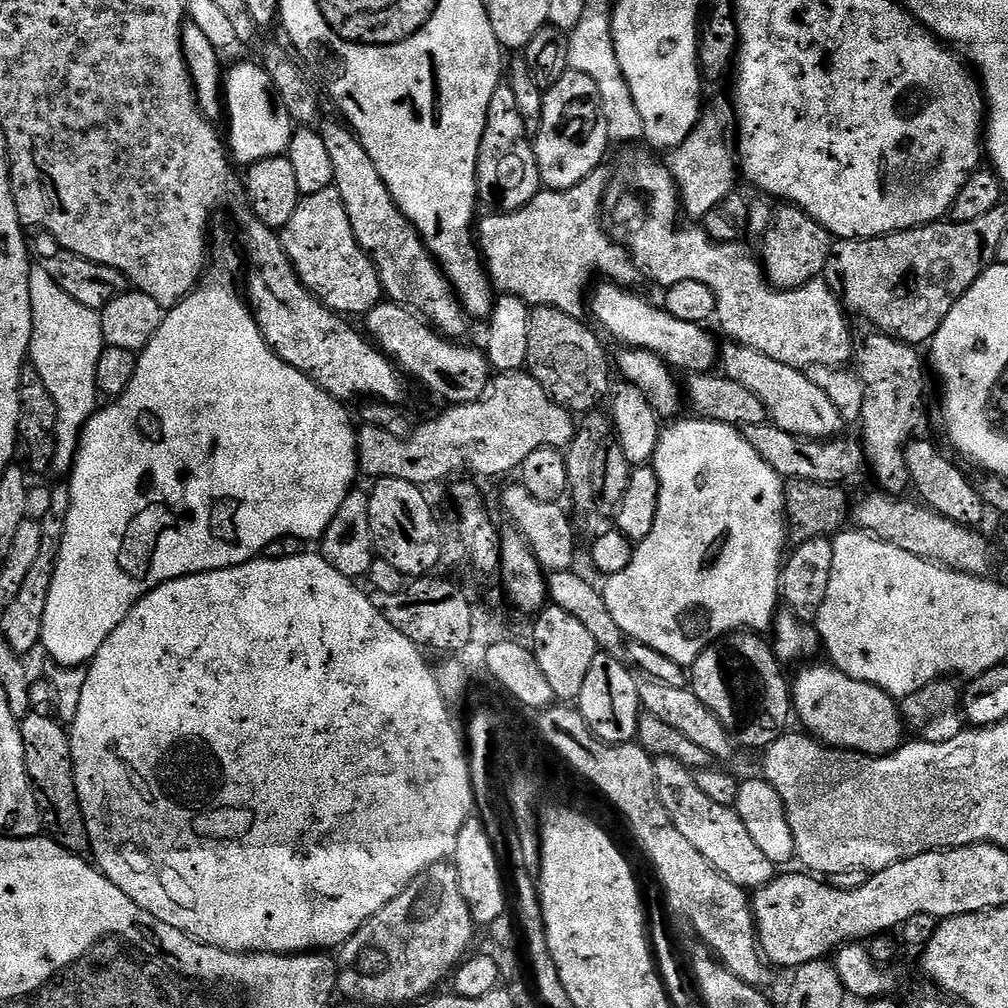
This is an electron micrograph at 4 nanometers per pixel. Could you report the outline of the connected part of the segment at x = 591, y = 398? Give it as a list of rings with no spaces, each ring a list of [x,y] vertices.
[[[536,306],[531,309],[531,314],[532,317],[530,318],[530,346],[526,365],[527,371],[531,372],[533,378],[536,379],[539,384],[541,384],[541,386],[548,391],[550,395],[552,395],[552,399],[555,400],[556,403],[561,404],[564,408],[567,408],[569,412],[573,414],[587,414],[591,413],[593,410],[599,409],[601,407],[601,405],[599,405],[600,399],[602,399],[604,395],[606,395],[605,397],[609,395],[608,368],[610,372],[610,356],[607,356],[607,354],[604,353],[604,348],[602,345],[600,345],[599,338],[596,337],[595,334],[592,333],[591,330],[588,329],[582,321],[576,320],[580,318],[577,318],[575,315],[573,315],[573,313],[563,312],[562,310],[558,310],[557,308],[545,308],[543,306]]]

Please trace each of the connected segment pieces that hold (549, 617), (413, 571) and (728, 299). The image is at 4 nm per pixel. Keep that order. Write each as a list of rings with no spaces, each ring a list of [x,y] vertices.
[[[555,606],[545,607],[536,618],[530,647],[538,658],[538,667],[542,669],[546,682],[550,682],[550,690],[554,690],[557,701],[579,701],[586,674],[590,674],[590,662],[594,662],[598,655],[594,634],[590,634],[574,614]]]
[[[402,478],[377,480],[371,485],[370,530],[378,556],[390,562],[407,578],[424,578],[440,564],[444,552],[444,532],[432,513],[432,504],[424,497],[425,489],[419,484],[402,482]]]
[[[640,156],[628,164],[628,189],[610,208],[610,224],[615,235],[632,254],[637,267],[664,290],[678,282],[702,282],[710,286],[716,296],[716,316],[724,327],[724,332],[735,343],[764,352],[766,358],[774,358],[791,368],[811,370],[821,366],[844,366],[854,356],[852,332],[848,329],[849,317],[840,303],[840,297],[832,291],[827,280],[817,278],[800,288],[773,288],[764,274],[764,265],[741,242],[716,243],[704,231],[703,227],[680,228],[676,219],[682,216],[680,189],[676,187],[671,170],[660,164],[652,156]]]

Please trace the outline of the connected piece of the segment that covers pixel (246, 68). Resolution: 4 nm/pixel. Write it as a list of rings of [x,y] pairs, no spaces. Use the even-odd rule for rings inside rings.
[[[259,63],[236,64],[229,72],[227,69],[222,80],[222,100],[226,105],[226,120],[228,116],[226,144],[237,165],[256,164],[259,160],[287,153],[294,125],[274,103],[274,92],[270,87],[268,73]]]

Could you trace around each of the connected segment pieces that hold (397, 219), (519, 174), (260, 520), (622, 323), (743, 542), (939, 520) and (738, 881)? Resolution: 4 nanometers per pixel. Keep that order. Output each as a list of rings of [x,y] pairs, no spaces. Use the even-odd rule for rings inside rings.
[[[326,120],[318,131],[330,153],[333,183],[342,194],[355,237],[375,263],[383,293],[393,303],[403,304],[422,315],[445,339],[465,339],[469,317],[444,272],[425,246],[420,232],[394,202],[377,167],[355,133],[341,121]]]
[[[502,82],[498,90],[494,90],[494,98],[490,98],[490,110],[486,118],[486,130],[482,134],[482,146],[478,154],[478,170],[476,171],[476,190],[481,201],[489,204],[489,209],[497,213],[517,212],[526,206],[542,190],[540,171],[536,161],[536,150],[530,134],[526,130],[526,122],[518,110],[518,101],[514,98],[514,90],[507,82]]]
[[[215,237],[214,247],[210,252],[210,267],[207,269],[206,275],[197,284],[194,291],[180,301],[174,307],[167,309],[162,326],[158,330],[158,334],[154,334],[154,338],[150,338],[150,342],[144,347],[144,351],[139,353],[136,361],[136,373],[130,382],[130,386],[126,386],[126,390],[121,396],[115,400],[105,403],[103,407],[92,413],[91,418],[86,422],[83,432],[80,434],[80,448],[76,451],[76,462],[72,465],[70,473],[70,510],[68,517],[64,523],[64,533],[62,534],[62,542],[60,543],[60,553],[56,559],[56,569],[54,570],[54,582],[50,582],[50,598],[46,598],[46,618],[42,618],[42,638],[40,639],[43,651],[48,651],[48,656],[59,667],[62,668],[78,668],[87,665],[98,654],[98,650],[102,650],[102,642],[106,642],[106,638],[110,638],[110,634],[114,634],[114,630],[118,630],[118,626],[126,618],[126,614],[130,614],[130,610],[136,605],[147,592],[154,591],[158,586],[162,586],[171,580],[177,580],[183,576],[193,576],[194,574],[202,574],[203,572],[213,572],[214,570],[226,570],[233,568],[239,564],[245,564],[251,560],[257,559],[263,553],[264,548],[281,539],[283,536],[296,536],[298,539],[307,542],[319,541],[324,535],[325,530],[330,526],[330,522],[338,514],[338,510],[346,502],[349,492],[353,491],[352,484],[358,477],[360,472],[360,455],[356,452],[356,433],[357,429],[352,428],[352,424],[348,421],[348,412],[343,403],[334,399],[330,393],[324,392],[313,382],[312,377],[307,376],[304,372],[294,370],[294,366],[290,366],[286,362],[282,362],[282,358],[278,358],[272,352],[272,347],[264,340],[264,335],[260,333],[260,327],[256,324],[256,317],[252,315],[252,309],[247,303],[236,293],[236,263],[241,263],[242,256],[236,248],[227,240],[226,237]]]
[[[611,282],[601,283],[601,288],[592,296],[592,312],[596,315],[596,320],[613,336],[616,340],[621,340],[621,345],[629,348],[645,348],[648,352],[656,352],[659,356],[663,356],[673,369],[681,370],[685,368],[685,373],[695,374],[697,372],[713,371],[718,364],[718,344],[716,348],[716,340],[707,331],[707,327],[699,324],[691,324],[690,322],[682,322],[680,318],[674,318],[666,310],[655,308],[648,300],[643,300],[640,296],[635,296],[632,290],[619,284]]]
[[[703,418],[691,419],[677,419],[672,422],[677,422],[677,424],[672,424],[669,428],[667,425],[661,431],[656,453],[652,455],[650,461],[650,466],[656,471],[660,486],[656,521],[650,534],[646,534],[646,538],[635,545],[630,566],[626,566],[626,570],[622,570],[622,574],[607,577],[602,584],[604,601],[610,610],[610,615],[614,617],[614,622],[618,622],[618,626],[629,641],[637,640],[646,646],[651,646],[654,650],[658,650],[658,654],[666,654],[666,658],[674,658],[674,662],[685,666],[691,666],[704,653],[705,648],[713,647],[714,642],[727,637],[724,636],[727,632],[736,632],[740,627],[749,628],[752,632],[764,632],[767,628],[769,631],[773,627],[778,605],[782,600],[780,573],[786,559],[784,543],[789,543],[790,540],[790,529],[786,519],[785,477],[778,475],[764,461],[762,454],[758,454],[758,450],[754,448],[747,435],[739,427]]]
[[[874,491],[857,505],[851,507],[850,520],[857,529],[869,532],[890,544],[896,544],[899,549],[906,550],[907,553],[921,557],[923,560],[931,560],[934,564],[943,564],[945,568],[953,568],[955,572],[965,572],[967,576],[987,577],[988,572],[995,562],[996,556],[992,553],[992,548],[988,545],[986,537],[976,528],[967,528],[965,524],[955,524],[950,522],[942,514],[932,511],[931,508],[918,503],[910,502],[908,498],[891,497],[881,491]]]
[[[656,756],[653,759],[654,774],[656,775],[656,789],[662,806],[670,814],[678,834],[702,854],[716,869],[740,888],[755,890],[766,886],[777,875],[777,865],[772,863],[762,850],[750,838],[750,830],[742,822],[742,818],[736,812],[735,807],[714,802],[696,785],[696,777],[693,769],[688,769],[680,760],[672,756]]]

